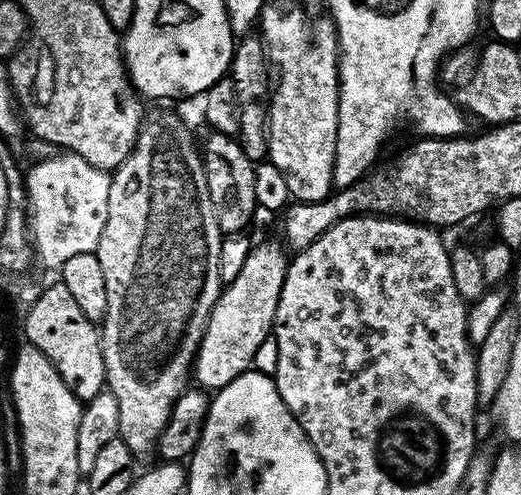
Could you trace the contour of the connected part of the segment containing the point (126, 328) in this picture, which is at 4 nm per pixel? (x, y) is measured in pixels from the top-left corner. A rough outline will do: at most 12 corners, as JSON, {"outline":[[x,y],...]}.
{"outline":[[144,118],[98,257],[118,438],[156,450],[221,292],[200,148]]}

